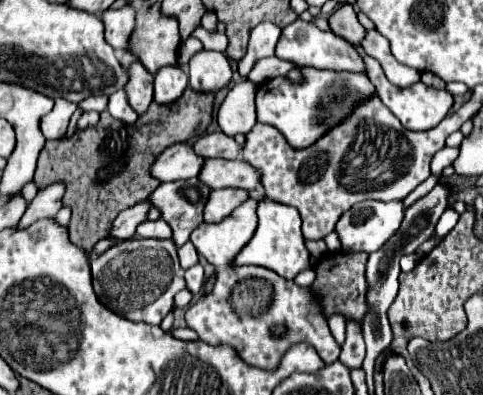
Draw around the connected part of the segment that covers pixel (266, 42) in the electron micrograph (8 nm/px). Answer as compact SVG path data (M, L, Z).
M260 23L250 31L246 55L238 61L238 73L242 77L246 77L250 73L256 59L274 55L274 47L276 47L280 33L282 33L282 29L278 29L274 23Z

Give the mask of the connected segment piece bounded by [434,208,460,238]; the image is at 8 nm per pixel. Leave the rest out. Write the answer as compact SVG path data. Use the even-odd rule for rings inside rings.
M446 209L440 217L434 231L434 236L443 238L445 237L458 222L460 214L453 209Z

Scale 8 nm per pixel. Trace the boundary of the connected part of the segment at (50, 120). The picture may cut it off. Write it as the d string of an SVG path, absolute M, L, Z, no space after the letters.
M58 99L54 109L50 113L46 113L46 117L42 117L42 121L40 121L42 135L46 139L62 139L68 131L68 123L70 123L74 109L76 109L74 103Z

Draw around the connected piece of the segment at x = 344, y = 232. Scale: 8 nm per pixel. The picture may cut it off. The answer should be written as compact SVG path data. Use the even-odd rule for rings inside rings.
M362 201L362 203L354 205L346 213L342 213L342 217L338 219L338 225L334 229L338 233L342 251L344 253L360 253L360 251L372 253L374 249L380 249L396 233L396 229L400 227L402 215L404 215L402 201L388 201L388 203Z

